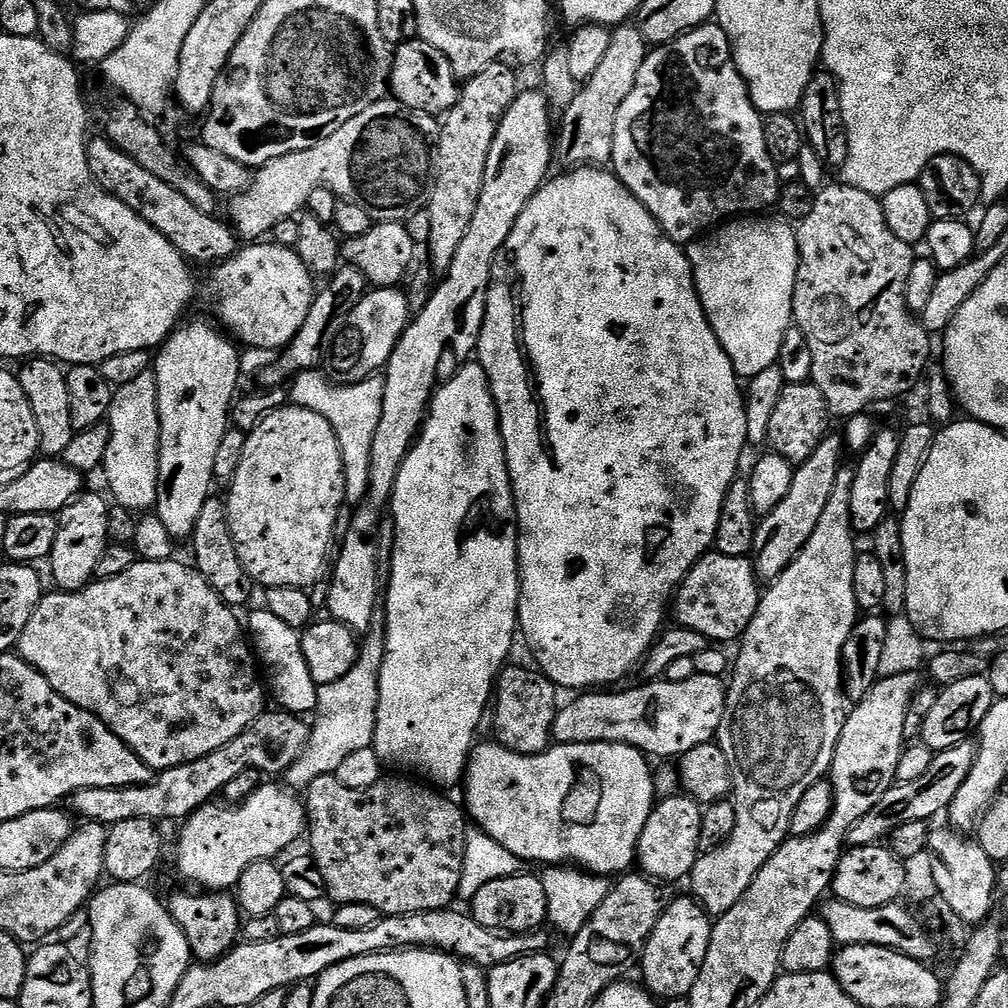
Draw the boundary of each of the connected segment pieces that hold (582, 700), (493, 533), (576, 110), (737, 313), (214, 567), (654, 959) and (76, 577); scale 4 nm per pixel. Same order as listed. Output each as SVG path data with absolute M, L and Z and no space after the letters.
M691 676L686 682L670 682L663 678L653 679L648 684L640 684L637 688L628 688L625 692L620 690L588 690L577 700L561 707L554 718L552 738L556 744L593 744L606 742L607 744L625 744L636 748L649 757L679 758L684 756L694 746L711 744L717 739L724 707L728 697L725 681L718 676Z
M468 362L456 375L445 380L436 389L421 427L420 435L408 456L398 470L396 491L390 501L390 515L396 527L394 550L392 551L392 569L386 585L384 609L384 661L378 682L378 714L372 747L376 749L381 765L401 768L401 773L415 774L429 785L440 790L449 790L461 783L468 767L469 755L477 743L476 731L480 728L480 719L490 708L494 696L496 677L509 663L508 655L512 652L512 639L518 636L518 617L520 614L520 567L518 566L518 529L516 526L516 503L512 497L512 479L508 473L508 463L504 453L504 443L500 433L500 415L486 378L486 370L478 362Z
M625 22L613 31L610 38L608 53L602 58L601 65L594 72L589 80L583 81L582 87L577 91L574 102L570 104L567 111L562 114L564 126L559 127L558 143L554 152L560 156L572 168L591 168L593 166L611 165L614 154L614 122L618 122L618 110L622 110L622 102L634 90L634 82L638 82L638 70L642 70L642 62L647 58L650 45L635 23Z
M772 214L733 218L693 240L686 251L704 313L708 315L710 326L722 350L726 350L737 376L751 378L773 367L778 350L782 350L782 338L786 338L786 330L794 324L792 299L800 265L796 228L784 220L775 220Z
M219 495L209 496L206 506L202 506L202 514L198 514L198 522L194 526L190 537L192 556L197 572L210 582L210 586L234 610L240 610L243 604L252 600L254 585L250 574L246 574L246 566L238 558L238 550L234 546L234 538L230 534L228 525L228 506Z
M685 894L677 900L675 897L669 903L668 909L654 926L638 965L639 971L644 971L643 987L653 997L667 1002L685 999L692 993L692 987L694 982L698 982L698 974L706 958L706 950L710 950L713 923L713 917L691 895Z
M85 491L58 513L57 538L50 553L55 587L62 592L77 592L93 583L96 567L108 549L108 509L106 502L96 492Z

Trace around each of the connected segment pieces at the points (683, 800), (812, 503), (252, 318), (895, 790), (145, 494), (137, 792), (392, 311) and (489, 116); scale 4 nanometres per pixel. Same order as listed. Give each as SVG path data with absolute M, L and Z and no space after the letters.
M677 794L659 801L638 838L635 863L639 871L654 880L669 882L691 877L694 862L702 854L700 835L704 808L687 794Z
M839 435L825 436L818 450L793 471L786 498L757 523L752 552L756 575L761 581L779 578L796 561L796 555L806 546L810 534L814 534L814 526L818 526L818 518L822 518L822 510L826 510L826 502L830 502L830 490L834 490L834 478L838 478L842 466L840 455L845 452L845 442Z
M252 242L241 247L215 270L219 323L241 345L249 348L287 348L298 330L302 330L302 322L306 322L314 299L313 273L304 265L295 247L284 247L275 242Z
M971 739L963 740L958 746L945 752L935 753L922 778L916 779L915 782L893 784L892 789L882 794L880 801L867 814L862 814L862 818L854 822L848 835L848 844L853 848L880 844L891 836L894 830L898 830L898 826L906 826L906 822L931 821L932 816L938 815L939 812L940 815L947 813L954 794L958 794L958 786L966 782L966 774L970 774L970 766L974 766L975 757L976 746Z
M155 371L141 374L134 382L126 382L126 386L113 391L106 423L112 432L102 465L108 488L116 495L119 507L143 513L155 505L160 481L160 415Z
M283 710L273 711L264 711L249 728L242 730L242 734L238 734L238 738L226 742L226 746L218 746L218 750L214 750L202 758L194 758L194 762L182 762L182 766L157 771L154 779L149 784L135 784L125 788L87 788L86 790L78 790L68 797L67 807L73 817L79 818L81 816L79 819L89 824L111 826L118 822L130 822L133 818L146 818L157 822L163 822L163 820L183 822L188 817L193 816L203 804L215 801L223 793L226 785L232 779L238 778L238 774L242 774L246 770L258 770L261 774L268 775L269 772L272 775L269 777L276 778L279 772L280 775L287 773L288 767L304 753L308 745L309 721L294 713Z
M373 287L365 292L362 302L358 302L354 314L350 314L348 324L338 334L328 353L326 375L329 380L335 384L348 385L375 377L387 365L394 346L409 323L407 298L399 287Z
M507 63L491 64L482 74L463 81L460 96L456 105L443 117L440 125L440 141L436 147L436 181L432 187L432 197L427 206L430 214L430 238L426 245L427 263L433 273L447 272L450 262L454 262L454 254L458 254L458 246L462 238L466 238L466 230L470 230L470 222L474 219L474 210L478 210L478 198L482 194L482 178L486 178L486 158L490 158L490 148L494 146L494 136L498 134L498 126L518 95L516 76L507 68Z

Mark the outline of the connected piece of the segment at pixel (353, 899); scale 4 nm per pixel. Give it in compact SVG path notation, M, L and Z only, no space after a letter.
M334 774L314 778L314 782L310 782L310 786L306 790L306 811L308 813L306 840L312 843L310 854L314 858L318 870L322 870L322 878L326 881L329 901L336 900L337 905L362 903L365 906L372 906L384 916L397 916L398 914L414 914L415 912L429 912L446 908L453 903L452 899L457 899L464 869L464 851L468 849L468 833L470 831L465 809L459 803L456 805L454 801L447 800L444 797L447 795L443 791L437 790L427 783L417 782L412 778L400 779L404 780L381 778L374 786L370 786L366 790L350 790L350 786L342 786L342 782L338 782L338 778Z

